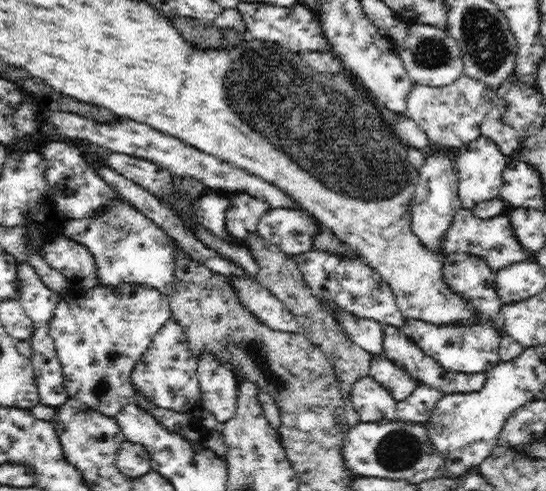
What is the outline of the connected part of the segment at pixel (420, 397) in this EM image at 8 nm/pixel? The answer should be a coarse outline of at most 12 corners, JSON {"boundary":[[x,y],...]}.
{"boundary":[[417,382],[397,402],[397,419],[425,424],[444,394]]}

